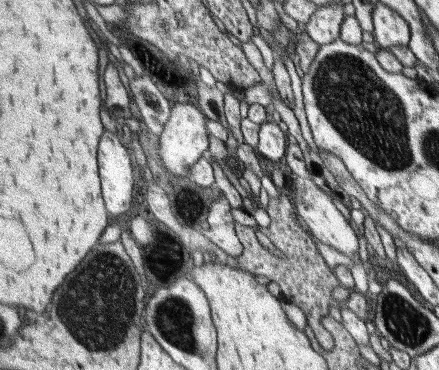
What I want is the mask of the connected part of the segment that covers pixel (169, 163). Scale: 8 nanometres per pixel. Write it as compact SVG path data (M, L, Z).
M179 103L173 106L172 115L162 136L159 137L158 155L164 169L188 177L192 165L203 159L210 149L210 131L208 117L193 103Z

